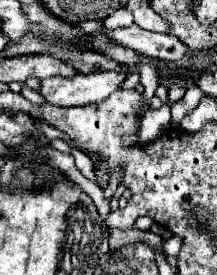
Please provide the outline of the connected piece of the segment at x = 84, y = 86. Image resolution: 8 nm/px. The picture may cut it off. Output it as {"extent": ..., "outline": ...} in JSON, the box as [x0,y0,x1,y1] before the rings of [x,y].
{"extent":[41,70,127,106],"outline":[[[107,70],[107,72],[77,72],[73,78],[51,76],[41,80],[41,96],[55,106],[85,106],[91,102],[103,102],[121,84],[127,80],[127,74]]]}

